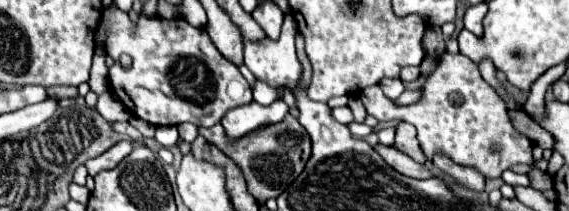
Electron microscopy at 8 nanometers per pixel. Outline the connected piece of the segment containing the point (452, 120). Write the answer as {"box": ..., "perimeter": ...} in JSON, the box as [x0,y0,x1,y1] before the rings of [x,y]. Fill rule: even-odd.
{"box":[359,52,553,192],"perimeter":[[[445,52],[441,56],[441,64],[427,78],[423,90],[425,90],[423,98],[411,106],[393,104],[389,98],[383,96],[379,86],[365,88],[363,92],[359,92],[359,98],[367,108],[367,114],[375,116],[379,122],[403,120],[413,124],[417,128],[417,140],[427,160],[431,160],[435,152],[443,152],[453,162],[475,168],[485,178],[499,178],[503,170],[515,164],[527,164],[531,166],[527,176],[531,178],[531,186],[535,190],[545,192],[547,188],[553,188],[551,176],[533,166],[533,156],[531,156],[533,142],[511,126],[505,102],[481,78],[475,62],[471,62],[463,54],[453,56]]]}

